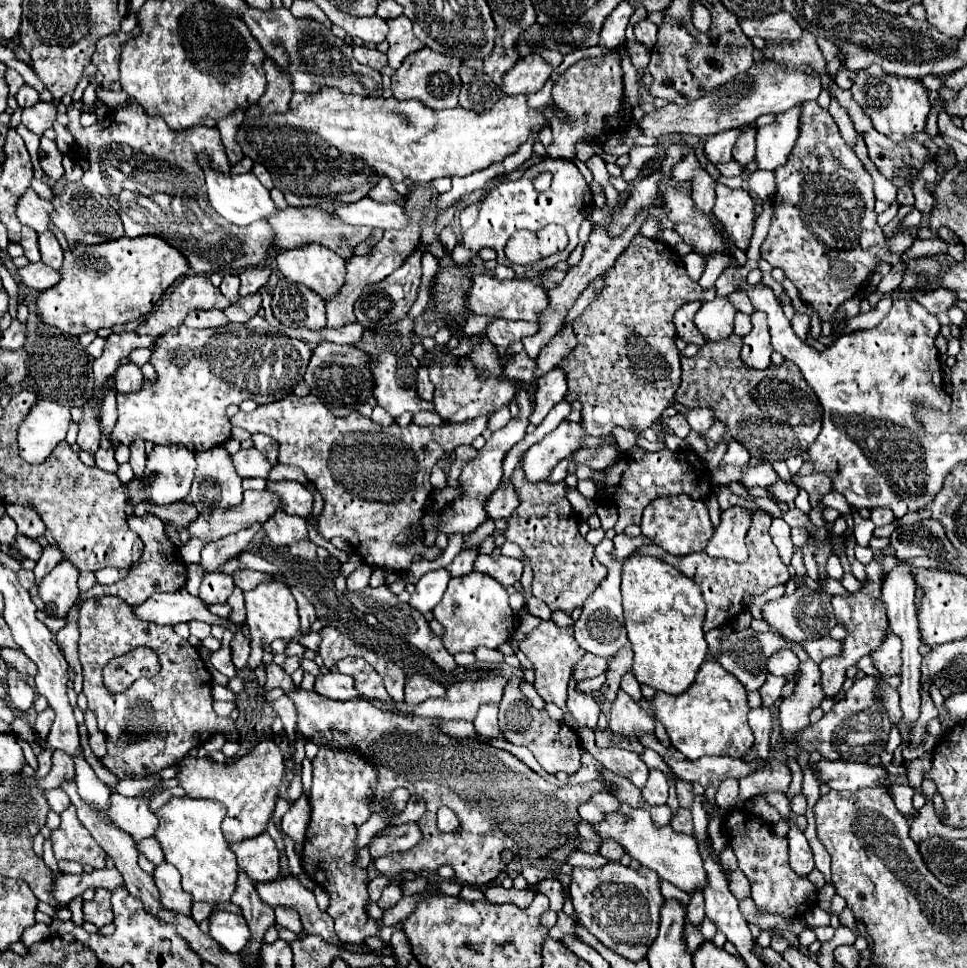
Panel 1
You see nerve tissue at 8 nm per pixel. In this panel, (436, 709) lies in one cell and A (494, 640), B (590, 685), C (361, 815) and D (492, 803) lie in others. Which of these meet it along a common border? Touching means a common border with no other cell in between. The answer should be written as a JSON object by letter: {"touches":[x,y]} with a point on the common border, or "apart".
{"A":"apart","B":"apart","C":"apart","D":{"touches":[419,716]}}

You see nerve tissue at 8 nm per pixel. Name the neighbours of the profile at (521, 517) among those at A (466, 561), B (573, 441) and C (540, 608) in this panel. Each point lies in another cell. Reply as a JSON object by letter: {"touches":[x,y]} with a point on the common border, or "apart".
{"A":"apart","B":{"touches":[526,477]},"C":{"touches":[544,602]}}

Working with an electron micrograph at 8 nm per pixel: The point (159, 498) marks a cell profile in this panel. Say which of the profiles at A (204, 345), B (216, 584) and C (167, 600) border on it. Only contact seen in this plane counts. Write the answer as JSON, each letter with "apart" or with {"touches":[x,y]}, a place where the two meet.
{"A":{"touches":[174,443]},"B":"apart","C":"apart"}

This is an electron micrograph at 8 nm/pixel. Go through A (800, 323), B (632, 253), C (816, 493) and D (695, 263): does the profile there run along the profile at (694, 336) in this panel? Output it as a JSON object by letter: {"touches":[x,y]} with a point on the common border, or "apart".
{"A":"apart","B":{"touches":[676,311]},"C":"apart","D":"apart"}

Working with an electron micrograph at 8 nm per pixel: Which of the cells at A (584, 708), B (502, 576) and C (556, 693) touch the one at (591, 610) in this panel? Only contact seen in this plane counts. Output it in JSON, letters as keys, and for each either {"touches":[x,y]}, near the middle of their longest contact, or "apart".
{"A":"apart","B":"apart","C":{"touches":[576,640]}}

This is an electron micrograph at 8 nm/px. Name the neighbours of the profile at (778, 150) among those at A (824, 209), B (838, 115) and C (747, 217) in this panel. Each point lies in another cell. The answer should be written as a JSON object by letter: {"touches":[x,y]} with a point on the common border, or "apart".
{"A":{"touches":[795,142]},"B":"apart","C":"apart"}

